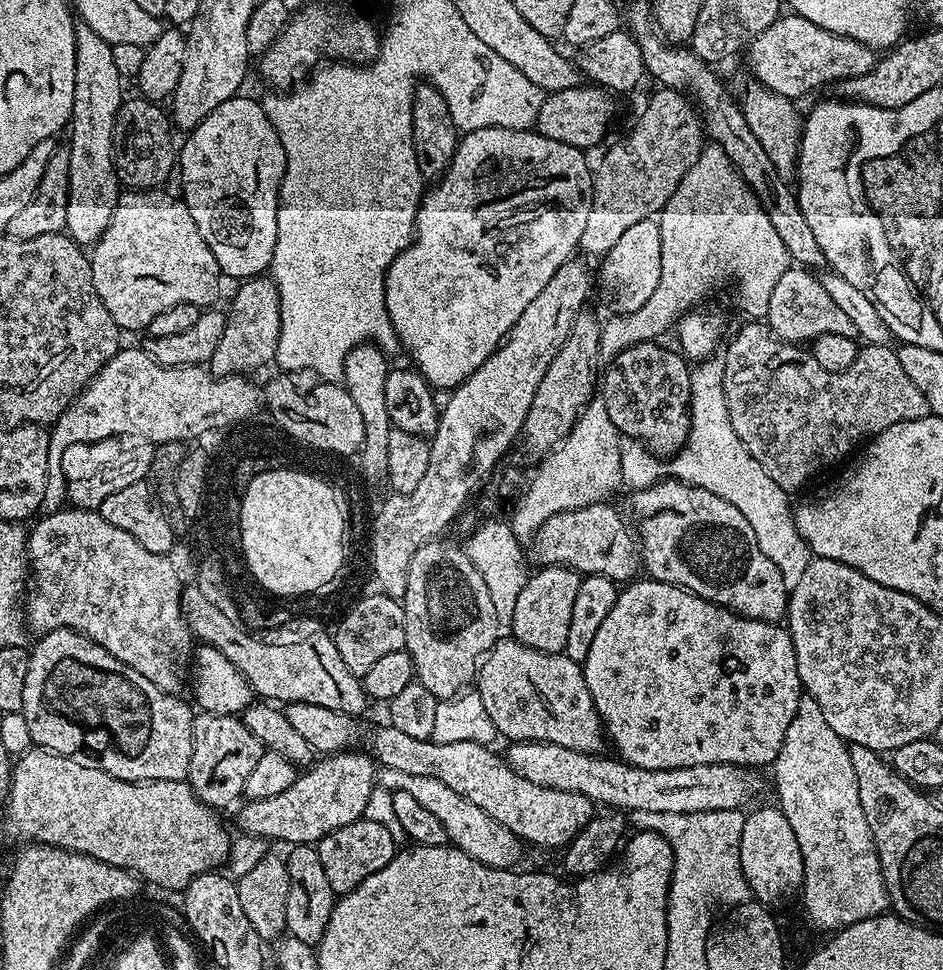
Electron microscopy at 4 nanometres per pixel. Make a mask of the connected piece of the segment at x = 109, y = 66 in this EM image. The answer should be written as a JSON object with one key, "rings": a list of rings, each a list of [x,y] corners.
{"rings":[[[83,26],[77,27],[74,106],[70,121],[72,141],[67,141],[66,144],[70,150],[70,194],[66,232],[81,246],[95,245],[106,230],[106,226],[110,226],[116,201],[122,195],[122,185],[116,176],[112,152],[115,116],[122,103],[120,84],[122,84],[122,77],[114,67],[112,45],[98,38],[94,30]]]}

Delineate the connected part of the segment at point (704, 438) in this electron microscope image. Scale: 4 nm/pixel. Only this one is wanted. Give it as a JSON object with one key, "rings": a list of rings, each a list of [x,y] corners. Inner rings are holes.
{"rings":[[[709,358],[701,360],[692,368],[692,407],[690,409],[692,417],[692,427],[688,430],[688,440],[679,453],[661,462],[656,458],[649,458],[650,453],[639,440],[625,439],[620,446],[620,475],[629,484],[629,489],[639,490],[648,488],[652,484],[659,484],[665,477],[673,480],[680,480],[684,484],[693,484],[702,490],[710,490],[710,494],[718,494],[718,498],[726,498],[730,506],[738,506],[742,510],[742,515],[750,526],[754,526],[754,534],[758,538],[758,550],[778,566],[778,574],[782,574],[782,582],[789,589],[798,586],[798,581],[802,578],[802,573],[806,571],[806,566],[814,559],[812,552],[808,548],[808,543],[798,534],[798,526],[794,515],[793,505],[788,505],[789,493],[784,491],[766,470],[742,446],[742,438],[734,432],[734,426],[730,420],[730,410],[726,404],[726,390],[724,389],[724,362],[720,358]]]}

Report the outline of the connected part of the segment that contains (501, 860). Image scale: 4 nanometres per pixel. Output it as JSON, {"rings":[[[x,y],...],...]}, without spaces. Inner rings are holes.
{"rings":[[[383,767],[377,773],[377,785],[391,793],[403,790],[413,795],[421,807],[425,807],[438,822],[442,822],[449,843],[462,850],[474,861],[482,862],[483,865],[491,868],[512,868],[517,865],[515,863],[519,860],[522,847],[524,847],[520,838],[501,823],[495,822],[490,814],[479,809],[474,802],[469,802],[460,794],[455,793],[441,779],[401,773],[398,770]]]}

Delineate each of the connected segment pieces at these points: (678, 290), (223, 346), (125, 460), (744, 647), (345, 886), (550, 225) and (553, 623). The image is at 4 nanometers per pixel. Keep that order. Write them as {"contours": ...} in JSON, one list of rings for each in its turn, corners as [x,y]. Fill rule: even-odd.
{"contours":[[[[709,143],[702,150],[698,162],[686,170],[686,178],[678,182],[678,190],[670,194],[670,202],[658,214],[660,237],[662,238],[662,278],[658,278],[658,286],[653,296],[634,314],[617,312],[603,321],[600,330],[600,354],[610,362],[622,350],[647,340],[659,341],[663,332],[677,327],[680,317],[693,311],[699,300],[704,300],[715,288],[723,284],[732,284],[736,280],[736,288],[740,291],[740,300],[749,312],[749,317],[767,317],[770,306],[770,294],[774,285],[790,266],[788,251],[778,238],[773,223],[752,193],[752,188],[738,174],[738,170],[726,158],[726,154],[717,144]]],[[[261,274],[245,280],[232,296],[232,305],[226,308],[226,330],[222,330],[222,342],[214,350],[210,361],[213,376],[244,376],[255,368],[271,365],[276,359],[278,334],[282,330],[282,306],[278,298],[278,286],[271,275]]],[[[113,436],[90,444],[66,446],[59,462],[68,484],[67,503],[77,508],[99,509],[100,503],[110,498],[114,490],[139,484],[151,473],[155,449],[156,445],[144,436]]],[[[636,578],[616,593],[616,601],[606,614],[605,621],[594,634],[594,642],[590,644],[590,654],[586,654],[583,662],[586,686],[590,690],[590,698],[594,698],[594,706],[604,723],[607,739],[616,743],[619,759],[625,764],[633,764],[646,770],[674,770],[682,766],[706,766],[707,764],[739,764],[742,768],[759,770],[763,764],[775,765],[778,754],[782,750],[782,742],[786,742],[786,730],[798,710],[798,702],[802,695],[802,685],[798,678],[798,662],[794,654],[794,642],[787,627],[776,622],[755,620],[742,616],[721,604],[710,602],[693,592],[687,592],[676,584],[667,584],[651,578]]],[[[361,818],[350,822],[350,826],[342,826],[323,836],[319,844],[315,845],[315,850],[318,858],[322,858],[322,867],[326,869],[330,890],[336,893],[337,897],[341,897],[366,882],[370,874],[378,874],[382,866],[386,866],[396,857],[398,846],[379,822]]],[[[483,128],[473,132],[465,132],[459,137],[456,153],[450,166],[444,171],[439,181],[433,183],[425,191],[420,208],[416,212],[416,235],[406,250],[394,258],[386,274],[386,310],[390,314],[390,322],[396,331],[396,339],[401,349],[408,351],[411,363],[417,372],[432,385],[433,389],[451,390],[457,388],[482,362],[495,354],[496,349],[504,343],[508,331],[522,318],[522,310],[538,298],[542,290],[546,290],[546,282],[554,278],[558,266],[573,259],[574,253],[579,249],[582,230],[586,230],[586,218],[590,218],[592,205],[592,177],[593,169],[588,168],[588,160],[581,149],[554,142],[550,138],[541,136],[536,130],[510,130],[509,128]]],[[[540,566],[529,575],[518,603],[514,606],[514,618],[510,625],[511,639],[543,652],[563,653],[570,632],[570,618],[574,611],[574,598],[578,595],[581,573],[573,568]]]]}

